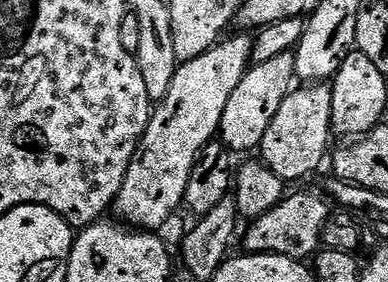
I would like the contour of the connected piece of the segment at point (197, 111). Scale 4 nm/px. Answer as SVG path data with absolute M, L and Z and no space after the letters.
M246 32L235 35L204 52L204 56L196 56L196 60L179 65L168 96L157 103L151 113L136 156L132 156L132 164L128 164L128 176L124 176L124 184L114 200L113 209L118 210L117 217L123 223L147 232L158 232L178 209L183 209L192 168L202 149L215 141L228 96L232 96L252 65L254 38Z

